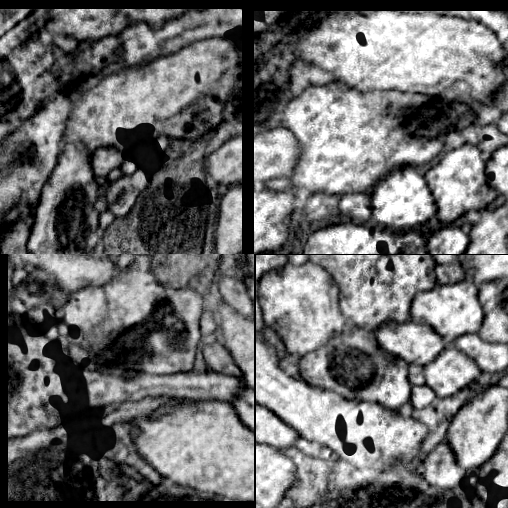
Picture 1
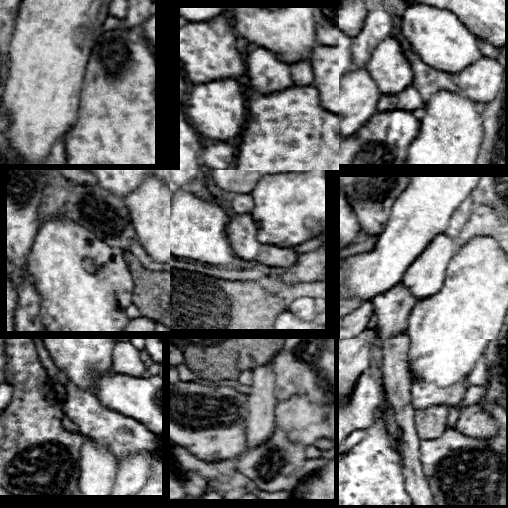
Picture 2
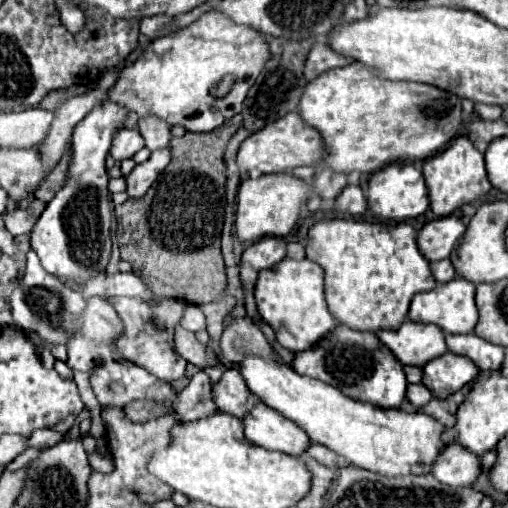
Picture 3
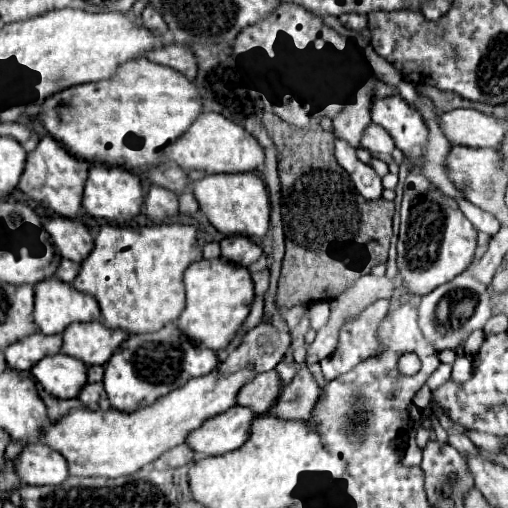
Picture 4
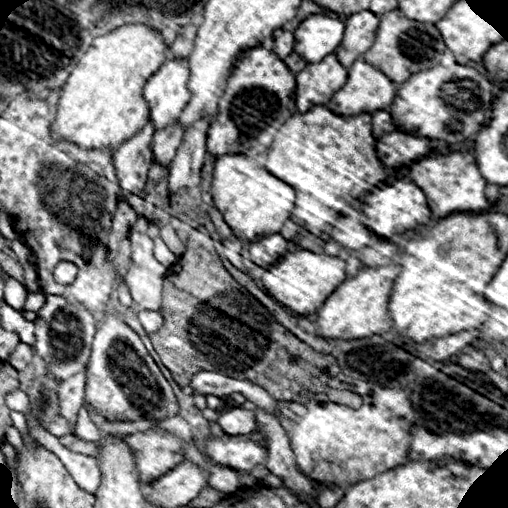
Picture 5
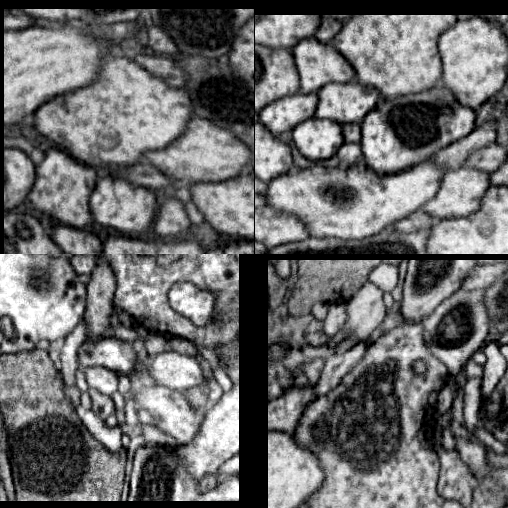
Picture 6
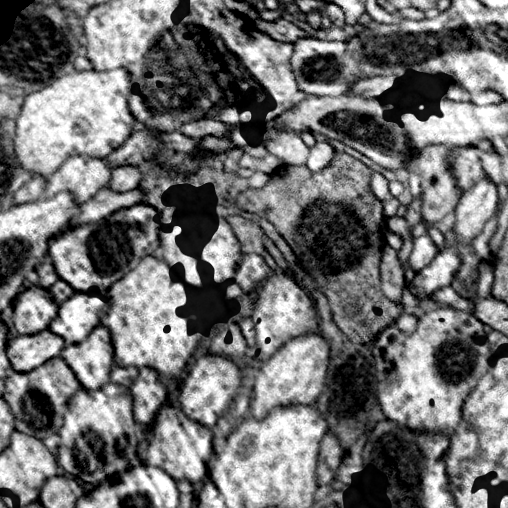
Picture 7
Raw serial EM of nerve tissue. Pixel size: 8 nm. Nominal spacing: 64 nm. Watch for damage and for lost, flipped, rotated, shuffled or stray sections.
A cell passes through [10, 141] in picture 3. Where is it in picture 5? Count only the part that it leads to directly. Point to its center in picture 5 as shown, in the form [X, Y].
[175, 488]

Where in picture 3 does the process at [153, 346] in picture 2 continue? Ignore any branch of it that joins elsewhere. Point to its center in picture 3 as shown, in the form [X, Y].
[141, 179]

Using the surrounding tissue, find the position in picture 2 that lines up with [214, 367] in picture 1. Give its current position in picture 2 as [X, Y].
[371, 322]

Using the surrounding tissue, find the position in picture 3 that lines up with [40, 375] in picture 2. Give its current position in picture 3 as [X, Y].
[98, 63]

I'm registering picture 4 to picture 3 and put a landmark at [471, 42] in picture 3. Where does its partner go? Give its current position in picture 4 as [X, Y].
[36, 42]

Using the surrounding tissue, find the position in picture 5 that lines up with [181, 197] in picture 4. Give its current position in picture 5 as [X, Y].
[345, 250]

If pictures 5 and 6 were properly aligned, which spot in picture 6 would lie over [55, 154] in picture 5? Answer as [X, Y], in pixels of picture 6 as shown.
[351, 464]

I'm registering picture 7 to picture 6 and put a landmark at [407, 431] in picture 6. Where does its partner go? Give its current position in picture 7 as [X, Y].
[222, 34]

